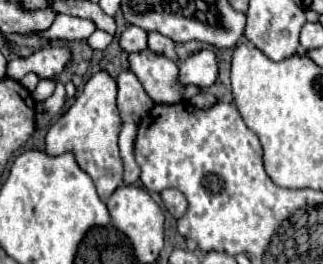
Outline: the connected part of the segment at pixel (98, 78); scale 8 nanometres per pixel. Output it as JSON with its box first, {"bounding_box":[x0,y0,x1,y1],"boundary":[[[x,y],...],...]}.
{"bounding_box":[45,73,123,201],"boundary":[[[95,73],[85,89],[75,97],[75,103],[49,127],[45,135],[45,153],[47,155],[63,155],[73,153],[77,165],[93,179],[97,193],[103,201],[111,197],[111,193],[121,185],[123,167],[119,159],[117,135],[121,129],[121,117],[117,109],[117,83],[109,73]]]}

